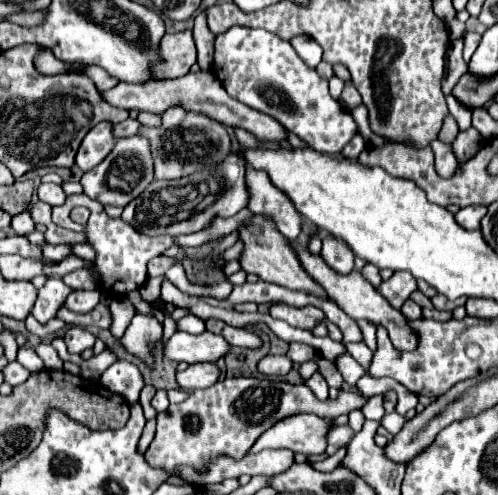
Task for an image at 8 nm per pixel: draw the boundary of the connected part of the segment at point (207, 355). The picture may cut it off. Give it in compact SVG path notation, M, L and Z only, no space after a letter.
M176 332L168 342L162 344L162 350L168 360L196 364L196 362L218 362L222 356L226 356L230 346L218 334Z

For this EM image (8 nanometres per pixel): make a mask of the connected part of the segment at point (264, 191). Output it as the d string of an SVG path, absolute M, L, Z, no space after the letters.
M248 168L248 206L258 206L258 214L270 216L278 230L288 238L296 240L302 232L302 216L296 212L294 204L288 200L284 192L280 192L264 172Z

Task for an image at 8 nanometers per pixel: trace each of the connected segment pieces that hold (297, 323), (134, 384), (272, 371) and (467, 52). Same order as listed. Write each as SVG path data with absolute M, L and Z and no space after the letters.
M272 304L270 306L270 316L288 322L294 328L302 328L302 330L312 330L314 326L318 326L324 320L324 312L316 306L304 306L304 308L296 308L296 306L288 306L288 304Z
M116 360L100 374L100 382L112 392L120 392L128 400L128 404L136 404L140 398L140 390L144 388L144 378L138 366L128 360Z
M266 356L258 362L258 372L264 376L286 376L292 368L292 362L286 356Z
M466 32L464 34L464 60L466 62L474 54L474 50L478 48L478 42L480 42L480 34L474 34L474 32Z

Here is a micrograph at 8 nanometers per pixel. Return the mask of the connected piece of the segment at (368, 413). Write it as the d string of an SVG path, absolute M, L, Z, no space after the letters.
M382 394L372 396L368 400L368 404L364 404L362 412L368 420L382 420L382 416L384 416L384 396Z

